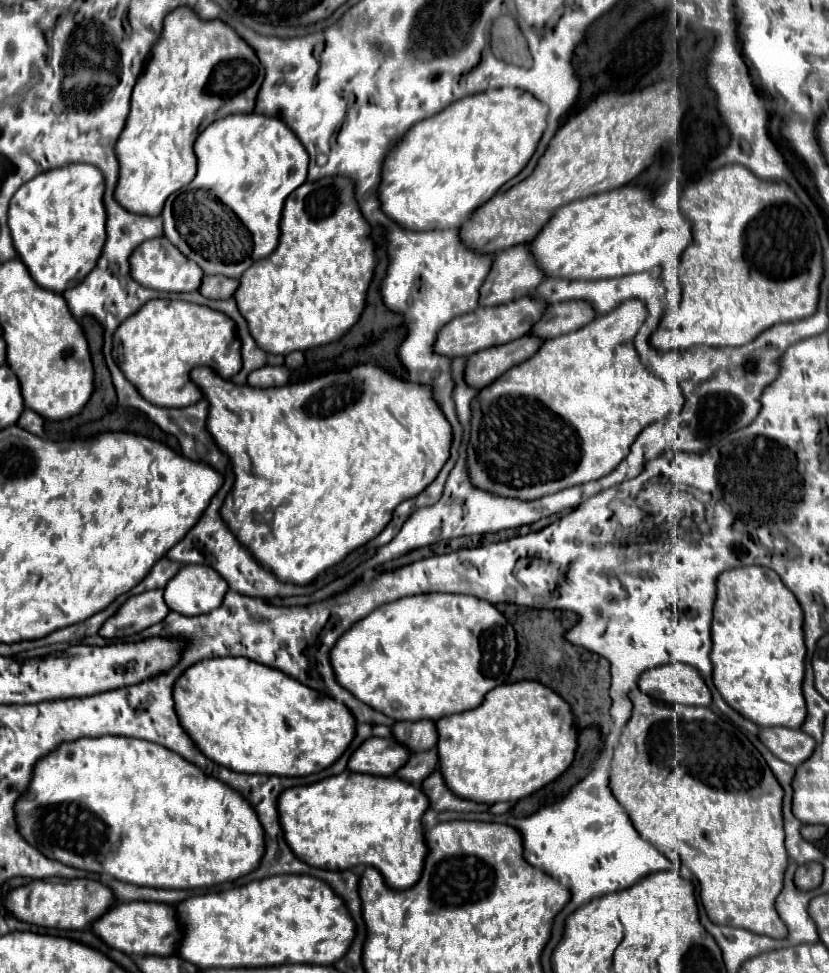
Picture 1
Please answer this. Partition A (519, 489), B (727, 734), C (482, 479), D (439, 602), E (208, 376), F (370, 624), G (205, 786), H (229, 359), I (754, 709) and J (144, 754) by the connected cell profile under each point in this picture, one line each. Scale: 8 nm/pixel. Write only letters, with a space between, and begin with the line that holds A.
A C
B
D F
E
G J
H
I

